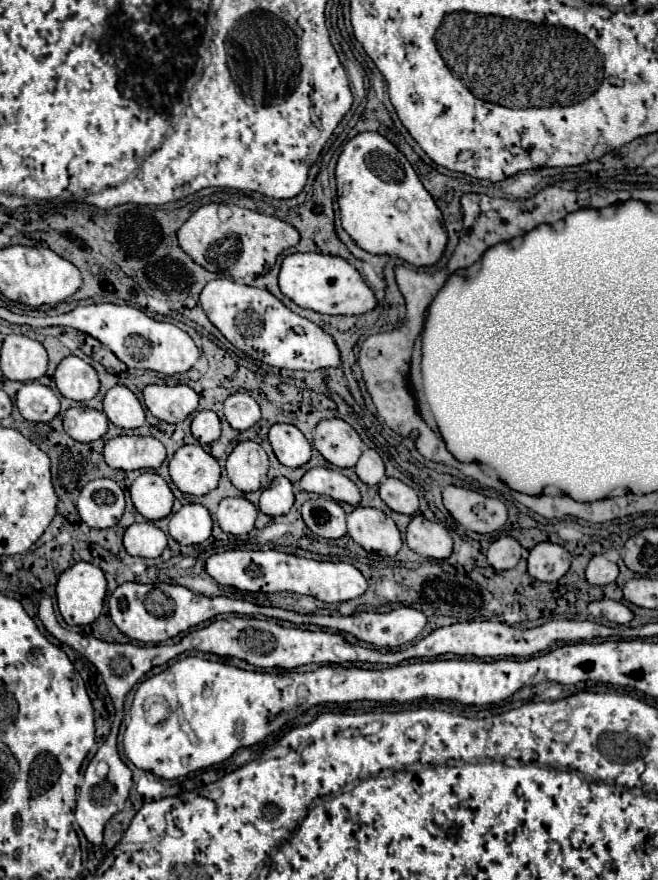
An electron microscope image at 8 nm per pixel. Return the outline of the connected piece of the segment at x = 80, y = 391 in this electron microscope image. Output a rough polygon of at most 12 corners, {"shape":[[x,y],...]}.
{"shape":[[74,355],[54,379],[72,401],[88,401],[100,387],[94,367]]}

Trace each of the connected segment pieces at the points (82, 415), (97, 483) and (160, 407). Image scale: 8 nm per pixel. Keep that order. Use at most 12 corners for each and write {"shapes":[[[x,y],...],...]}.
{"shapes":[[[72,407],[64,431],[80,443],[106,435],[108,417],[90,407]],[[112,479],[80,491],[78,513],[88,527],[114,527],[124,491]],[[148,385],[148,411],[182,423],[198,407],[188,385]]]}

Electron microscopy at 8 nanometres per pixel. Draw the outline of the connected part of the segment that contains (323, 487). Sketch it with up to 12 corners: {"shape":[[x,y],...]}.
{"shape":[[310,469],[300,487],[308,493],[360,503],[358,487],[340,471]]}

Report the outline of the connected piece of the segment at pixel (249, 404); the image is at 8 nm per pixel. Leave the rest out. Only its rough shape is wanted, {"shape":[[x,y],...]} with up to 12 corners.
{"shape":[[248,393],[224,401],[224,417],[236,431],[260,421],[260,407]]}

